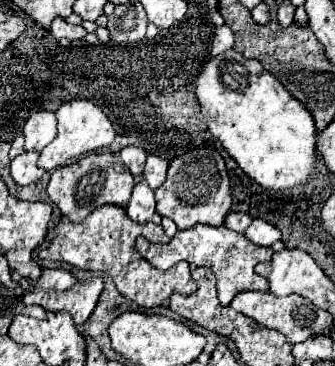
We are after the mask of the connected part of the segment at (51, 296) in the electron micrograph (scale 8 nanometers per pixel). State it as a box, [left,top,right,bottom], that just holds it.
[23,276,103,324]

